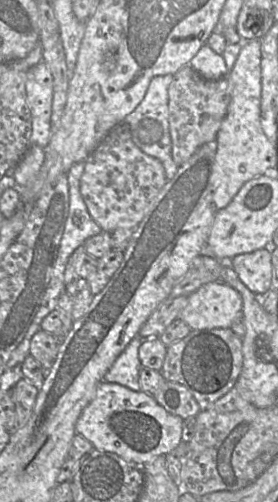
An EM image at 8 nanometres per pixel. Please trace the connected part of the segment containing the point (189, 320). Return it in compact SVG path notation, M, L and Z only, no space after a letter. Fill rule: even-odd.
M215 281L201 286L188 297L179 318L191 330L230 328L238 314L242 314L242 308L240 293Z

